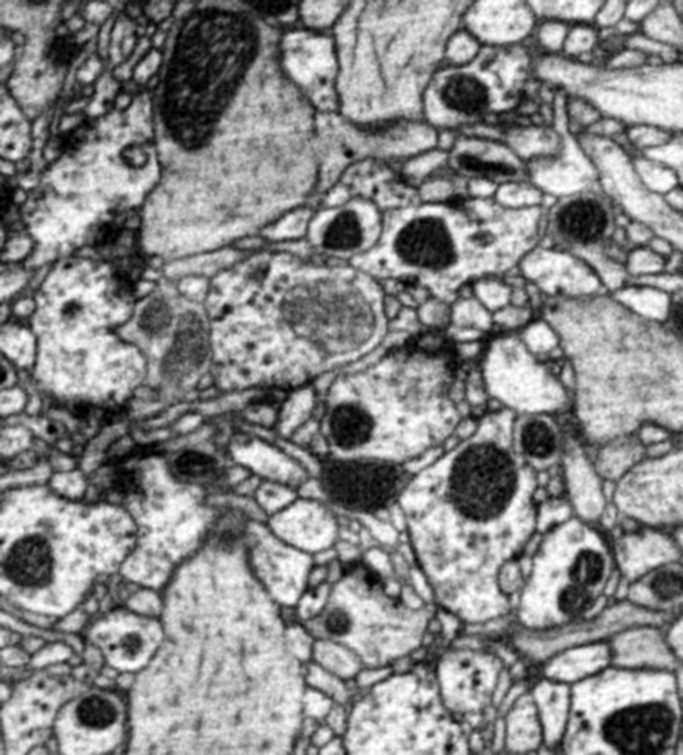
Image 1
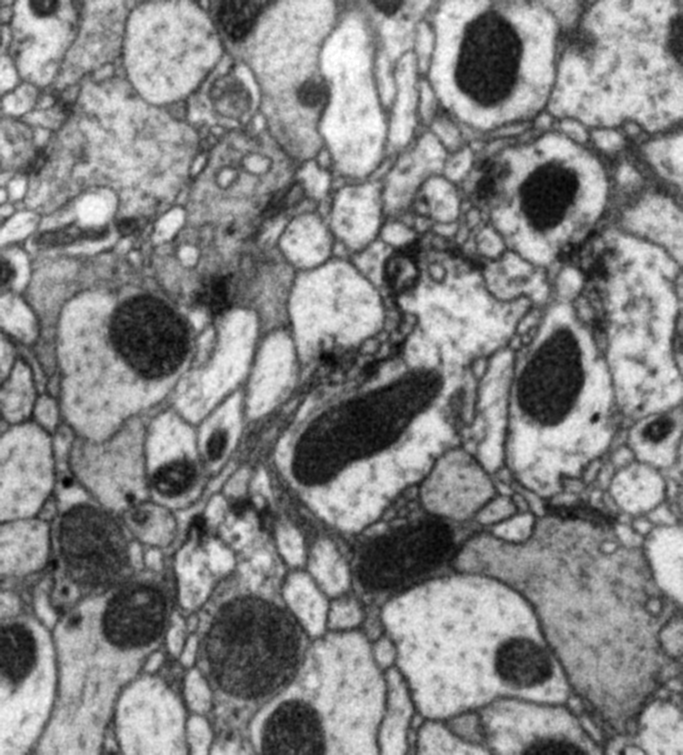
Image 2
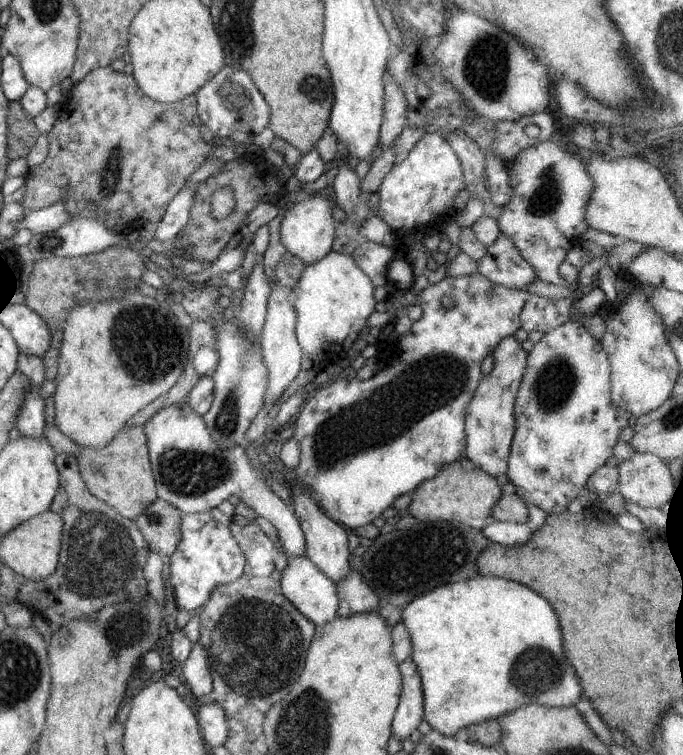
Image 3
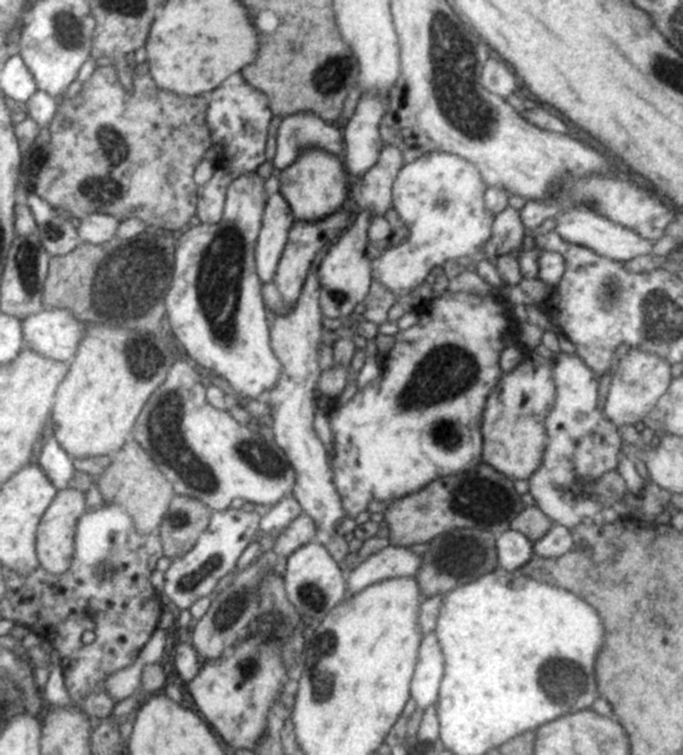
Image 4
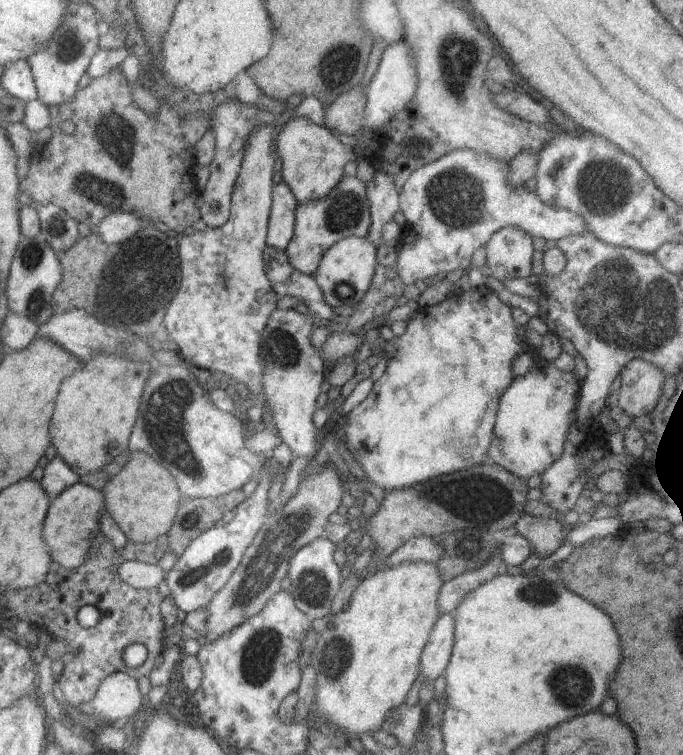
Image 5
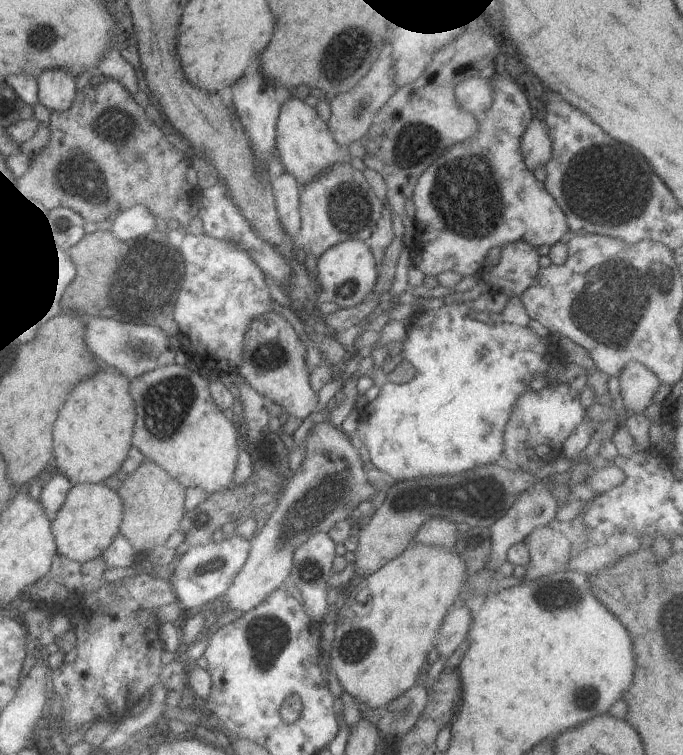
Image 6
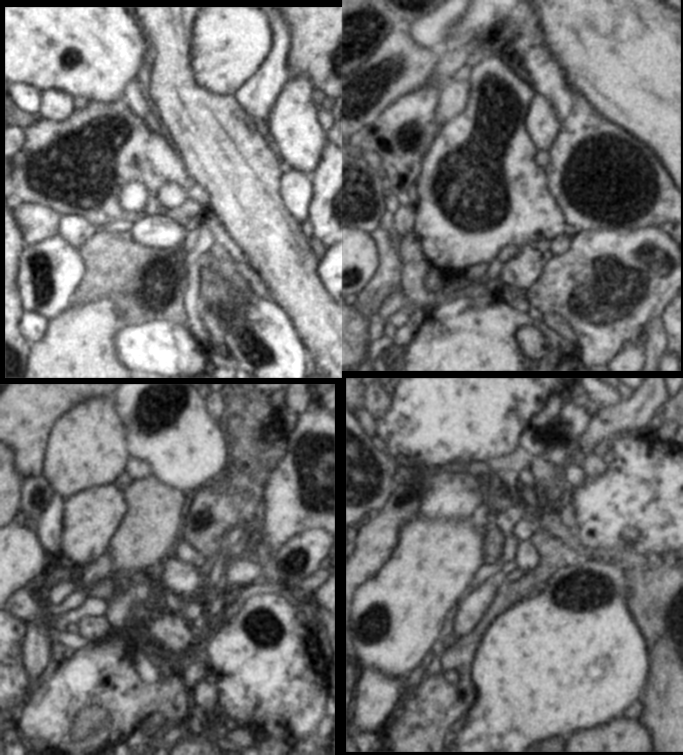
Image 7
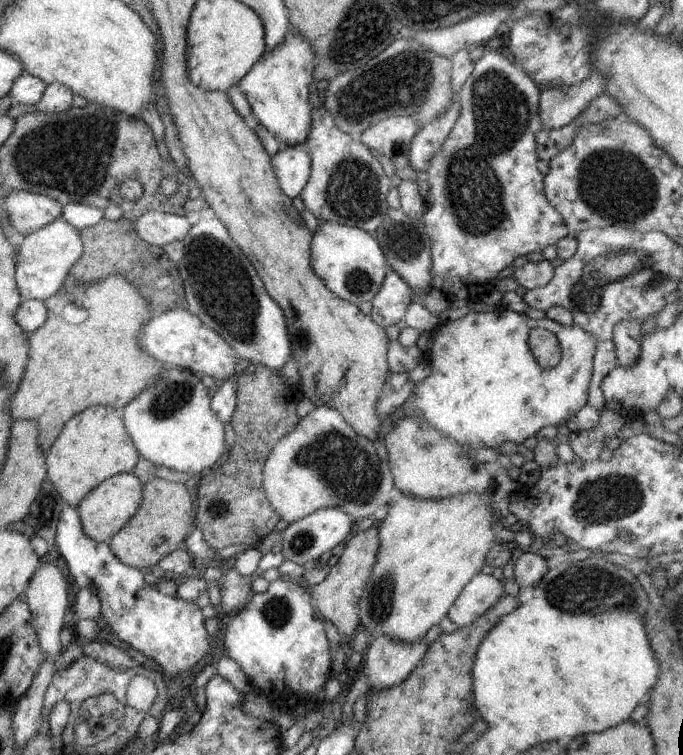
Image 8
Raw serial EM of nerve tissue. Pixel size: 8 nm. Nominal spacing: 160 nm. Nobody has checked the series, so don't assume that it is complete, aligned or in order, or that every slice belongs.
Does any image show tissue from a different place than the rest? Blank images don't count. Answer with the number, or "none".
1

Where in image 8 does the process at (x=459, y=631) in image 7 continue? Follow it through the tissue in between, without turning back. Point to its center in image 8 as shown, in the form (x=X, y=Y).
(x=481, y=592)

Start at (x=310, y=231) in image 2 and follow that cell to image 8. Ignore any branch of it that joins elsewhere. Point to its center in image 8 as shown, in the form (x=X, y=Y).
(x=276, y=87)

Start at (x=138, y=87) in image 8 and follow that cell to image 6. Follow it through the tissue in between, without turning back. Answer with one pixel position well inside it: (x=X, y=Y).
(x=9, y=19)

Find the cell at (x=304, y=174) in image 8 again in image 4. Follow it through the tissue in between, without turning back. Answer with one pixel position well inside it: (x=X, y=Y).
(x=277, y=219)

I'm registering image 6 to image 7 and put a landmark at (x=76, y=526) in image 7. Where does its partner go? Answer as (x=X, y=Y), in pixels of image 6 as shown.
(x=83, y=520)

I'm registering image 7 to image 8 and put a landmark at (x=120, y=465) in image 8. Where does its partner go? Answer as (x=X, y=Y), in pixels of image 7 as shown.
(x=113, y=471)

